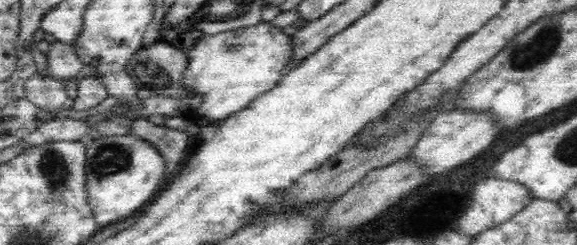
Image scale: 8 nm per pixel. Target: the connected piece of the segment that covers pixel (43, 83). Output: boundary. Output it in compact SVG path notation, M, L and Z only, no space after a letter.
M33 76L28 79L26 87L29 92L27 100L38 110L53 114L70 106L65 88L53 77Z

